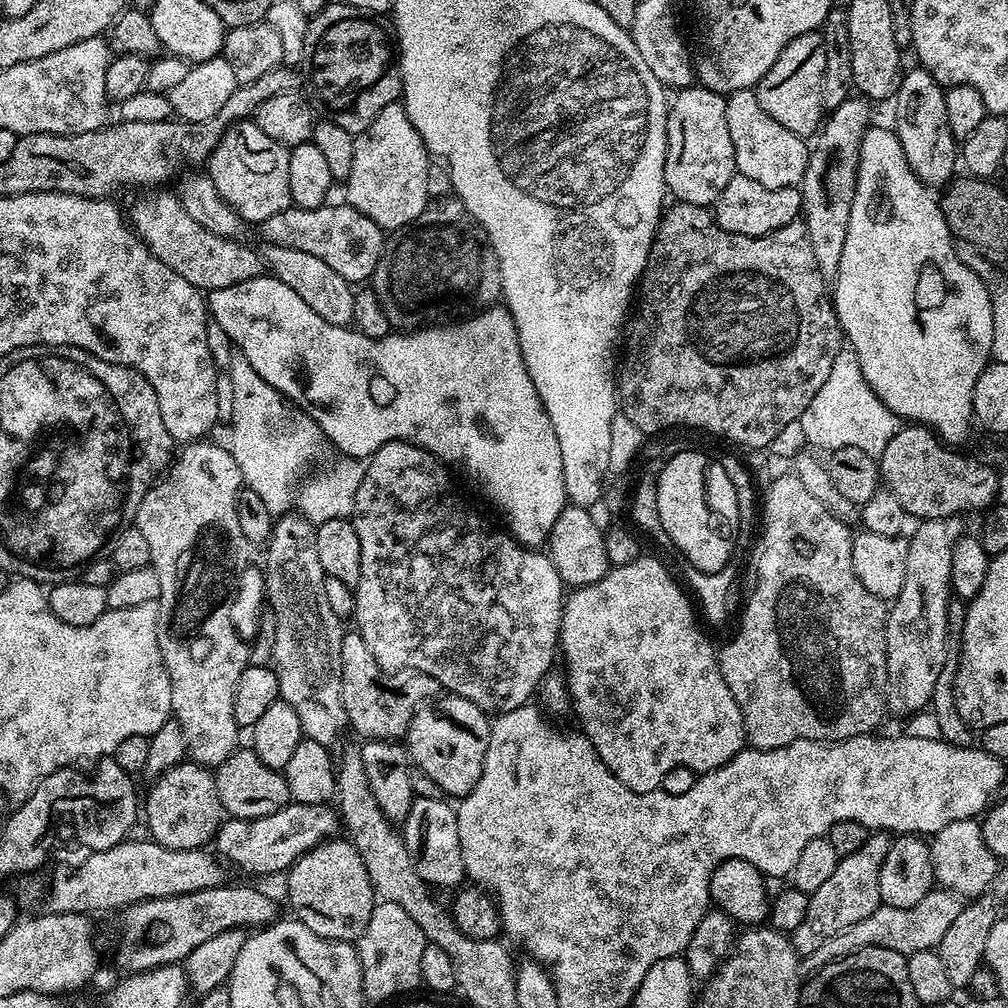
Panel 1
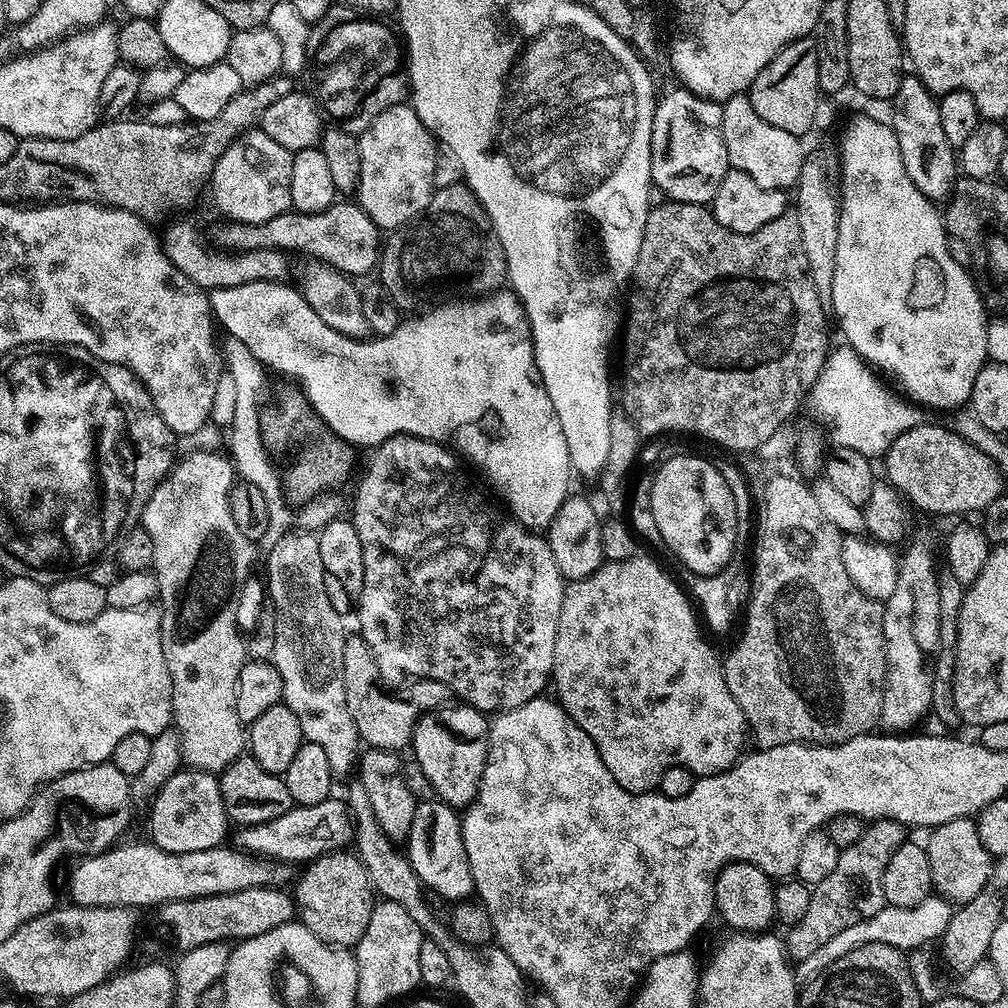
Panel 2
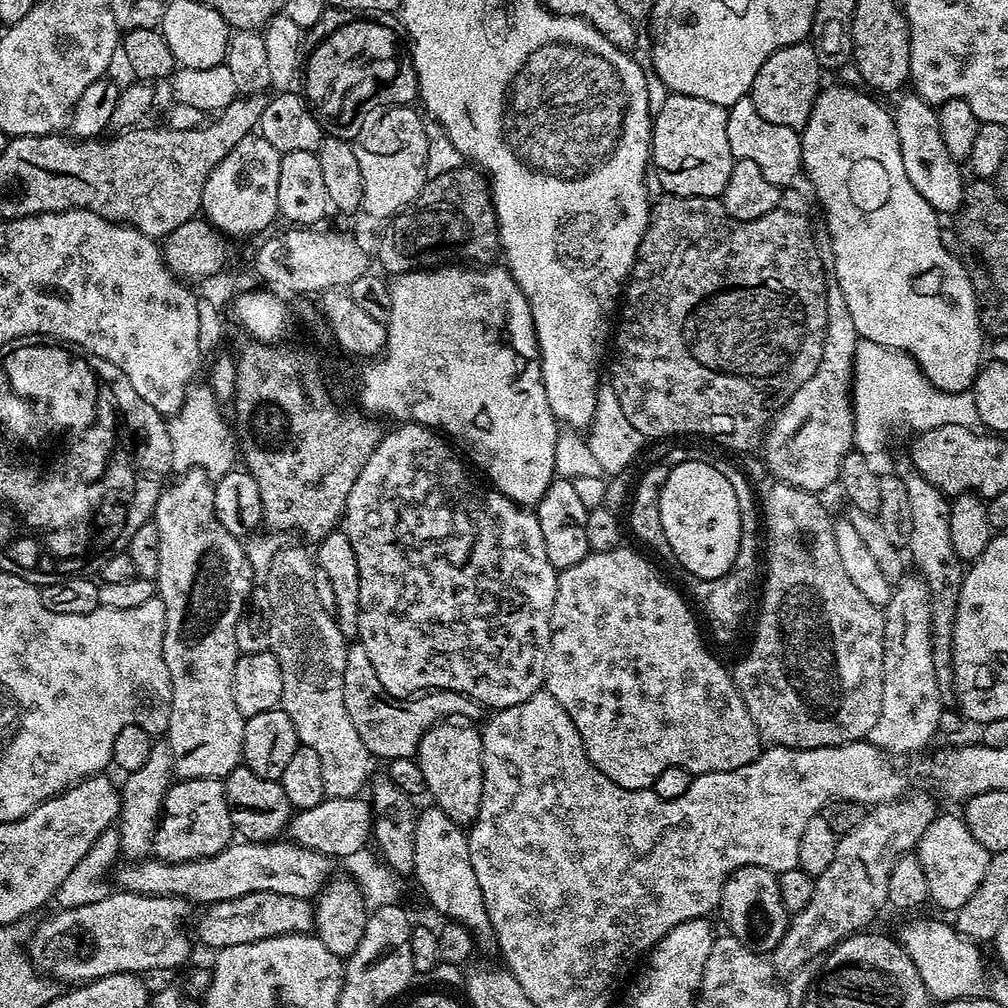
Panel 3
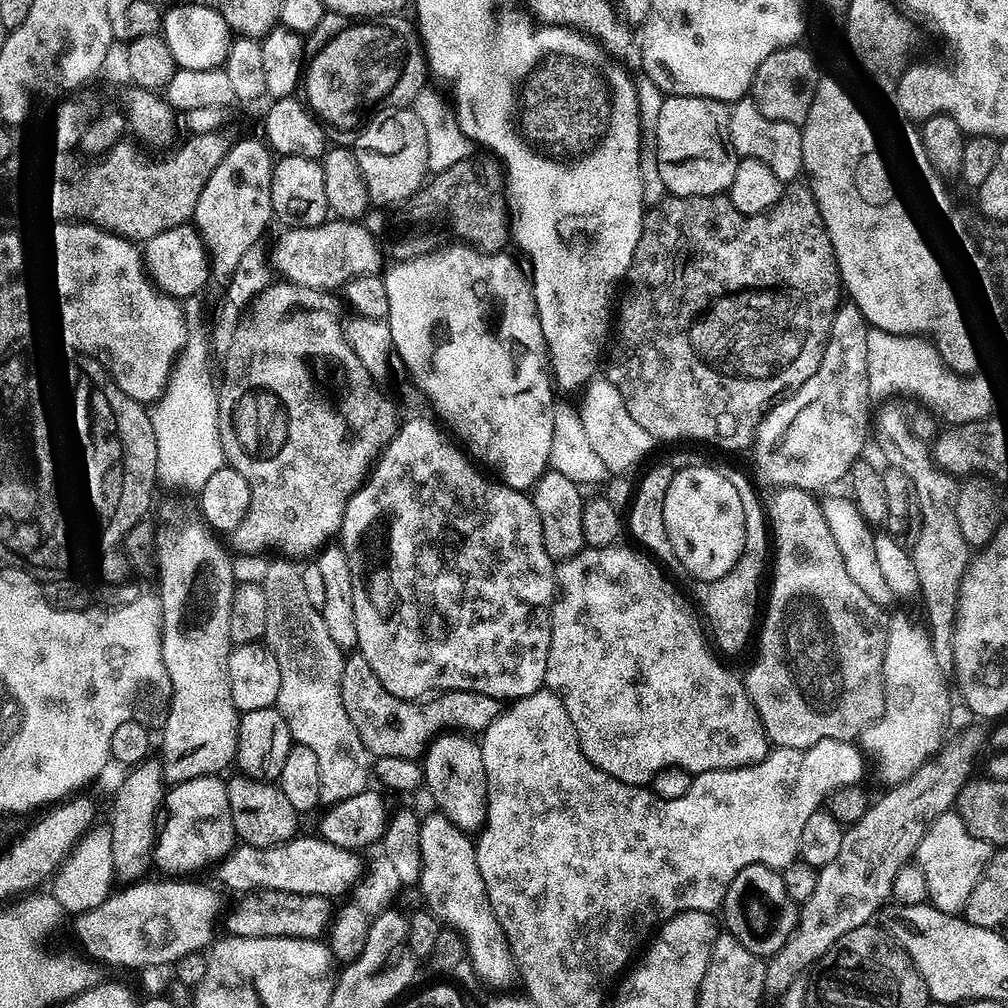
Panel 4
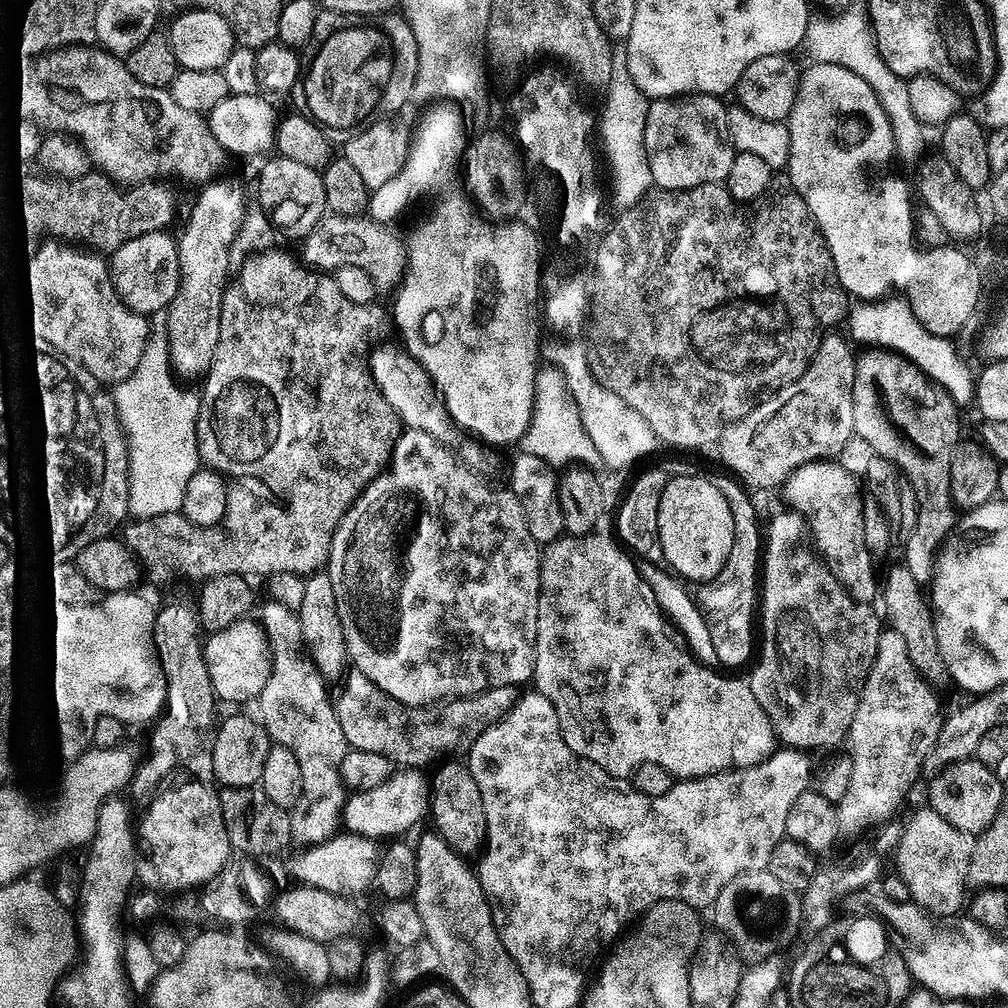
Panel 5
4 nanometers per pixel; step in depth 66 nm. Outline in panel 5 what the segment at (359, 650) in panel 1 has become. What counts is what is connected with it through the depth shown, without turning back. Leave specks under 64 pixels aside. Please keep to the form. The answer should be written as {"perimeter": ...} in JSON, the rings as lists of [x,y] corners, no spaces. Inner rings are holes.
{"perimeter":[[[352,670],[334,703],[351,749],[382,754],[404,770],[424,770],[427,764],[435,765],[441,758],[471,748],[487,728],[494,726],[510,711],[517,699],[515,687],[488,688],[475,696],[449,698],[427,706],[403,704],[398,702],[398,698],[390,698],[386,690],[374,686],[366,674]]]}

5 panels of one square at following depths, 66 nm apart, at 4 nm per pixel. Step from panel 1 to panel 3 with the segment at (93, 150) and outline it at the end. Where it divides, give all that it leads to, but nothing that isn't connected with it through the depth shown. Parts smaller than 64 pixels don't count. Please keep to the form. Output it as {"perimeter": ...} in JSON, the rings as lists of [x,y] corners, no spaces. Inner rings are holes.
{"perimeter":[[[237,95],[230,106],[226,106],[221,112],[212,119],[209,119],[198,129],[192,130],[174,130],[169,126],[151,126],[144,128],[130,128],[127,131],[121,131],[113,135],[113,140],[104,140],[100,138],[91,138],[73,143],[70,150],[70,156],[77,162],[78,166],[73,168],[73,172],[78,174],[80,180],[84,182],[70,182],[70,184],[80,184],[78,188],[92,190],[98,186],[98,192],[74,192],[76,196],[86,196],[86,198],[72,198],[66,200],[66,207],[87,208],[89,212],[98,214],[102,218],[111,220],[114,224],[122,224],[130,228],[137,228],[143,236],[153,238],[163,238],[168,236],[178,226],[182,226],[187,220],[192,220],[198,216],[201,211],[202,190],[206,186],[206,178],[242,142],[242,138],[257,131],[262,110],[266,110],[269,97],[267,95]]]}

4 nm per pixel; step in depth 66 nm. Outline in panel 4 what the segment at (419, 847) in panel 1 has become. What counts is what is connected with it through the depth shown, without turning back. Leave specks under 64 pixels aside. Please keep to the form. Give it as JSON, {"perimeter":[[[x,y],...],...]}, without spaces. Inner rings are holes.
{"perimeter":[[[433,814],[424,816],[420,821],[420,837],[422,838],[422,870],[418,891],[424,895],[427,911],[439,918],[449,929],[459,933],[464,941],[467,963],[472,963],[476,976],[484,984],[496,988],[492,990],[508,990],[512,979],[517,979],[516,962],[512,959],[512,951],[506,942],[506,934],[490,906],[490,898],[486,894],[486,882],[482,882],[482,874],[478,870],[476,861],[476,845],[473,837],[459,828],[455,828],[445,816]]]}

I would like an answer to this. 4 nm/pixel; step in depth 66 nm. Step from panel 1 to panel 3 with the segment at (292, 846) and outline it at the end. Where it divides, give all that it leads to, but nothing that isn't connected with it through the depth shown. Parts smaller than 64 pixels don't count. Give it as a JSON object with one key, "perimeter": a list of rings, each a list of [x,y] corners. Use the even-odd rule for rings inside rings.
{"perimeter":[[[359,795],[325,798],[310,809],[298,810],[290,819],[286,832],[293,843],[318,850],[333,858],[347,858],[355,851],[362,851],[372,836],[372,805]]]}

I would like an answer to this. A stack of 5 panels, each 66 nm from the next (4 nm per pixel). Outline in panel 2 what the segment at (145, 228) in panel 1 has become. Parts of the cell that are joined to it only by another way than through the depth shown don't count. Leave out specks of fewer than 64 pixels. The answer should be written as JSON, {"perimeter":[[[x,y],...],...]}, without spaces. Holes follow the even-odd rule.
{"perimeter":[[[188,224],[170,225],[168,233],[162,236],[162,243],[164,253],[170,258],[170,262],[174,262],[174,266],[182,270],[186,278],[190,278],[197,286],[205,290],[242,286],[256,279],[273,282],[281,279],[280,258],[282,256],[279,251],[237,252],[235,254],[212,252],[203,246],[195,230]]]}

